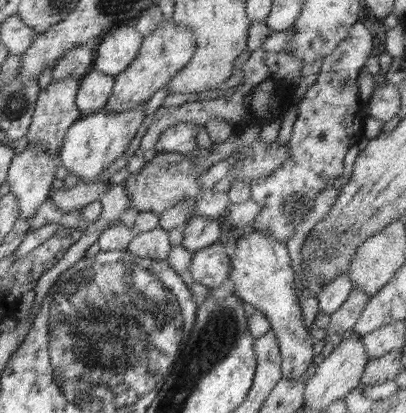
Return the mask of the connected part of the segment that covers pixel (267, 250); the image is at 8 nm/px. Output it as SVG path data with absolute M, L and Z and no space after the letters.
M247 230L237 240L237 248L230 255L233 291L252 310L259 310L269 323L270 331L275 334L281 353L282 375L285 379L298 380L307 374L311 366L314 341L306 330L302 310L296 301L294 289L295 271L291 268L291 258L287 246L272 235L259 230Z

